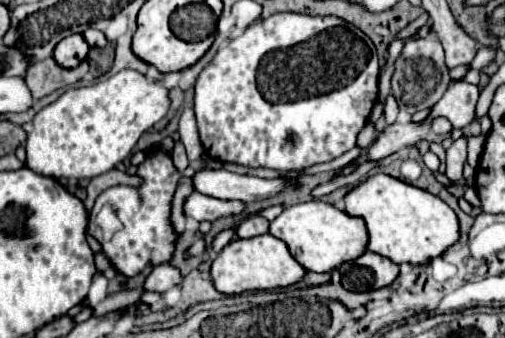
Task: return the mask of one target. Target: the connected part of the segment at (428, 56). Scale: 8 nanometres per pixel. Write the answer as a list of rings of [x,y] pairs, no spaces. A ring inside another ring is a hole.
[[[434,36],[408,42],[404,46],[400,58],[396,60],[396,72],[392,76],[392,94],[396,96],[400,110],[404,110],[406,114],[412,116],[418,110],[432,108],[440,100],[440,96],[444,96],[444,92],[450,86],[450,74],[448,72],[450,70],[444,64],[444,50]]]

